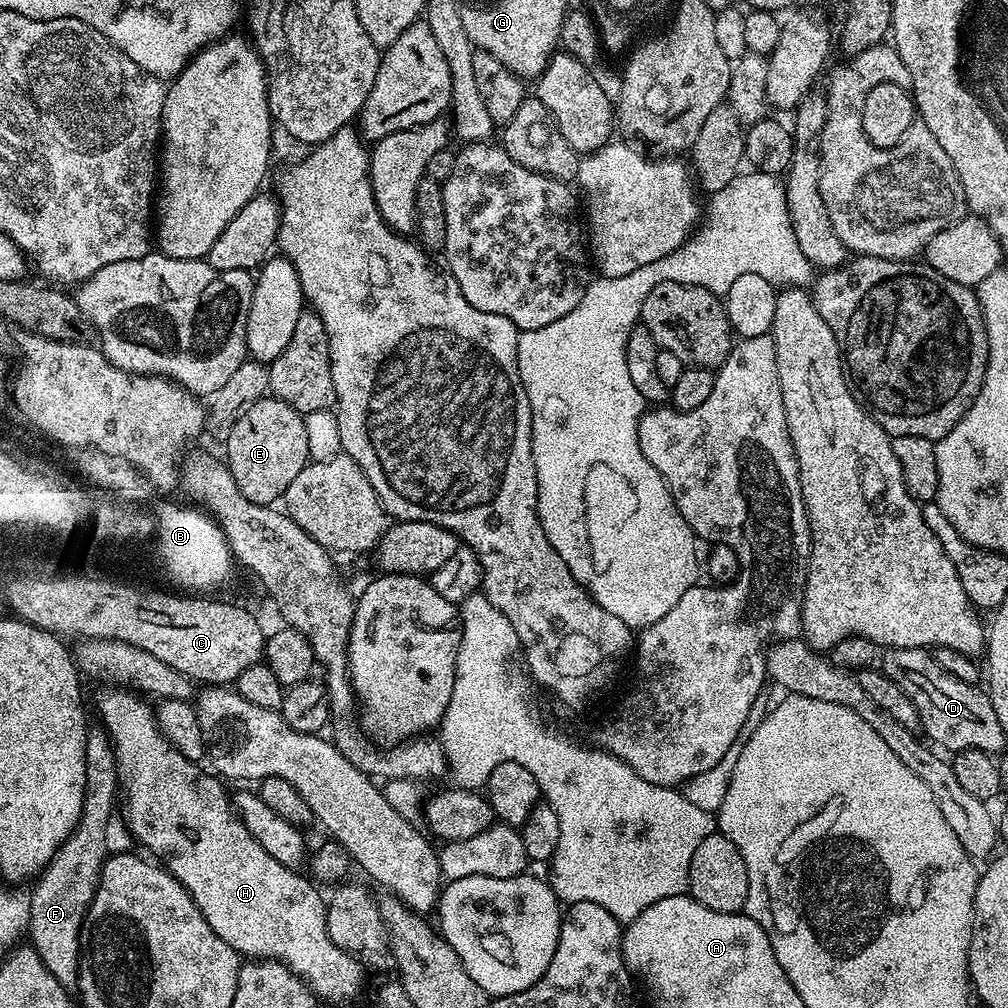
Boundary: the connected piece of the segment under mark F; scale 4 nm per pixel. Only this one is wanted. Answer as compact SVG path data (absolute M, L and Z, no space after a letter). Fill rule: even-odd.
M96 726L86 738L86 786L80 821L48 867L40 873L35 881L36 889L30 892L32 901L27 935L32 936L31 947L35 948L46 970L50 970L60 985L69 990L77 987L80 978L80 933L100 881L100 871L110 855L105 833L106 824L114 814L112 803L115 800L117 803L116 755L107 732Z

